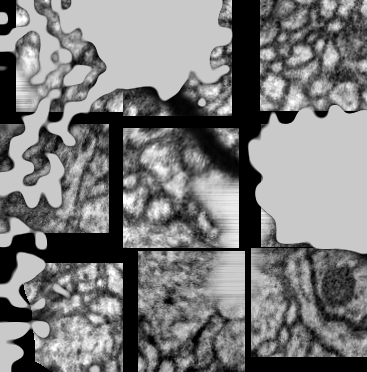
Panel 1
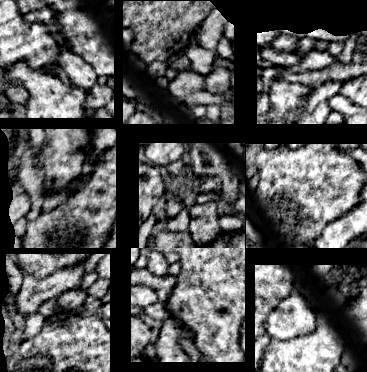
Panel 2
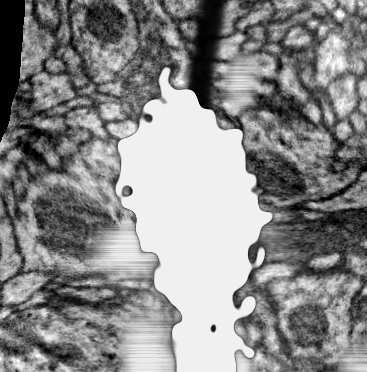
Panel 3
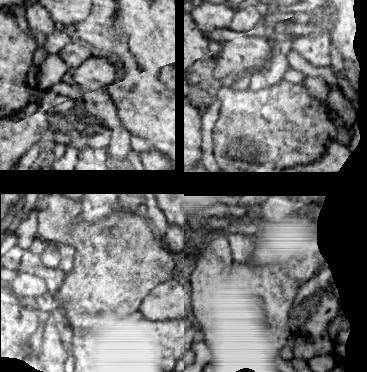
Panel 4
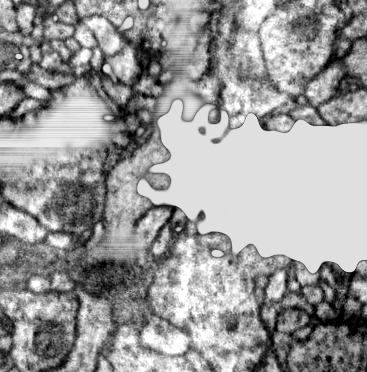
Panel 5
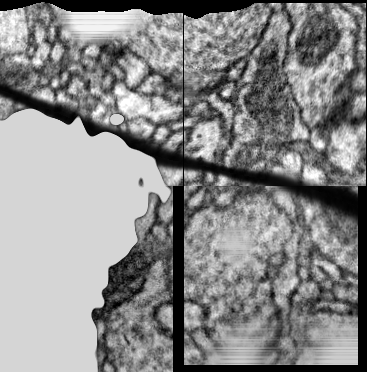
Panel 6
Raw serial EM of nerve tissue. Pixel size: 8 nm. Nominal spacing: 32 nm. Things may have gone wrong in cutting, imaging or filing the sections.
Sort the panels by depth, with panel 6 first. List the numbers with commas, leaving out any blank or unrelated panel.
6, 3, 1, 5, 2, 4

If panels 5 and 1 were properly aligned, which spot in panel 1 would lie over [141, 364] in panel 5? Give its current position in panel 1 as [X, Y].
[258, 311]

